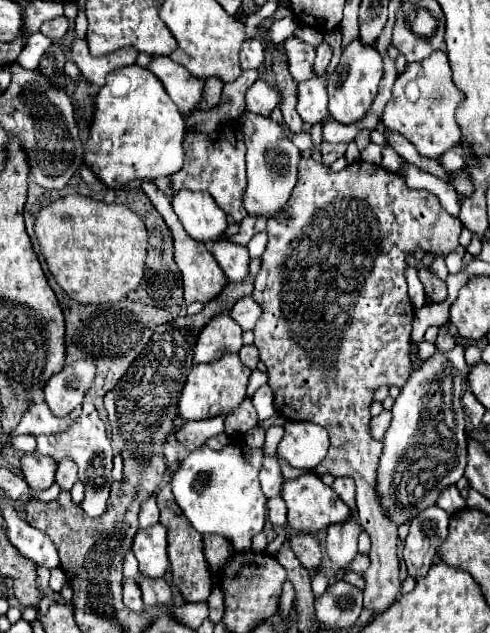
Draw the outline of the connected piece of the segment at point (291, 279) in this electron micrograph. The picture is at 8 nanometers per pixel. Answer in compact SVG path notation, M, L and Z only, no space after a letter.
M301 157L299 161L299 181L291 193L291 201L287 201L287 217L271 217L267 221L267 233L269 233L269 243L267 249L263 253L263 265L259 275L255 277L255 291L253 297L255 301L261 305L263 315L259 317L257 325L255 325L255 347L261 353L261 361L267 365L267 375L269 375L269 387L275 393L275 407L277 413L281 413L283 417L291 419L291 421L311 421L317 423L321 427L325 427L329 431L329 439L331 439L331 449L325 457L325 463L319 463L315 467L317 475L323 473L331 473L335 477L345 475L351 477L357 483L357 515L359 515L359 525L369 533L371 537L371 567L365 571L365 607L371 609L373 613L381 613L387 607L391 607L397 597L401 595L401 579L399 579L399 557L397 557L397 525L393 521L387 521L387 517L383 517L383 509L379 509L379 493L375 493L375 485L377 485L377 465L379 465L379 457L383 453L383 443L375 441L371 437L369 431L369 423L371 423L371 411L369 405L373 401L373 393L377 387L381 385L397 385L401 387L409 373L411 373L411 361L409 361L409 349L411 349L411 323L415 319L415 311L411 307L409 295L407 295L407 281L405 281L405 255L413 253L417 247L423 251L433 251L437 255L447 255L451 253L457 245L459 245L459 235L461 235L461 221L453 215L449 215L447 211L441 209L439 199L427 191L421 189L409 189L405 185L405 181L397 175L391 173L379 165L371 165L365 161L357 161L347 165L345 169L341 169L339 173L329 171L323 163L315 163L315 159L305 159Z

